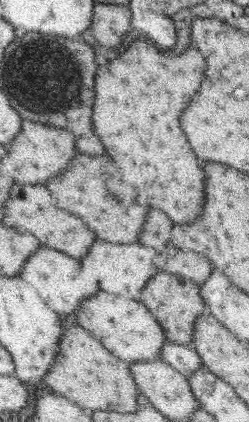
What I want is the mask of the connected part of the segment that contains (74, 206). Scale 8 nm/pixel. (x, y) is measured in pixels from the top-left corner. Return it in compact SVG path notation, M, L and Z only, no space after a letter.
M77 154L71 164L61 174L47 178L45 186L49 189L57 207L75 214L101 240L113 244L133 244L138 242L138 234L148 216L149 206L137 204L136 199L117 198L107 190L107 172L99 172L99 164L93 164L91 158Z

